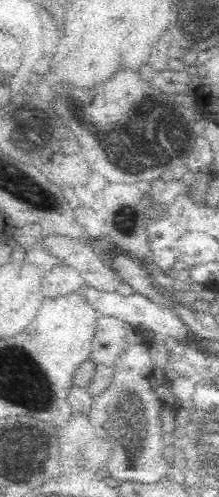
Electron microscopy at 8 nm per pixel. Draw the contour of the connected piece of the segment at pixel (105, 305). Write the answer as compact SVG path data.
M80 286L78 296L82 296L100 316L110 316L122 323L143 326L152 330L158 337L188 334L180 319L174 317L170 309L164 309L150 300L133 293L122 296L118 292L100 292L90 286Z

